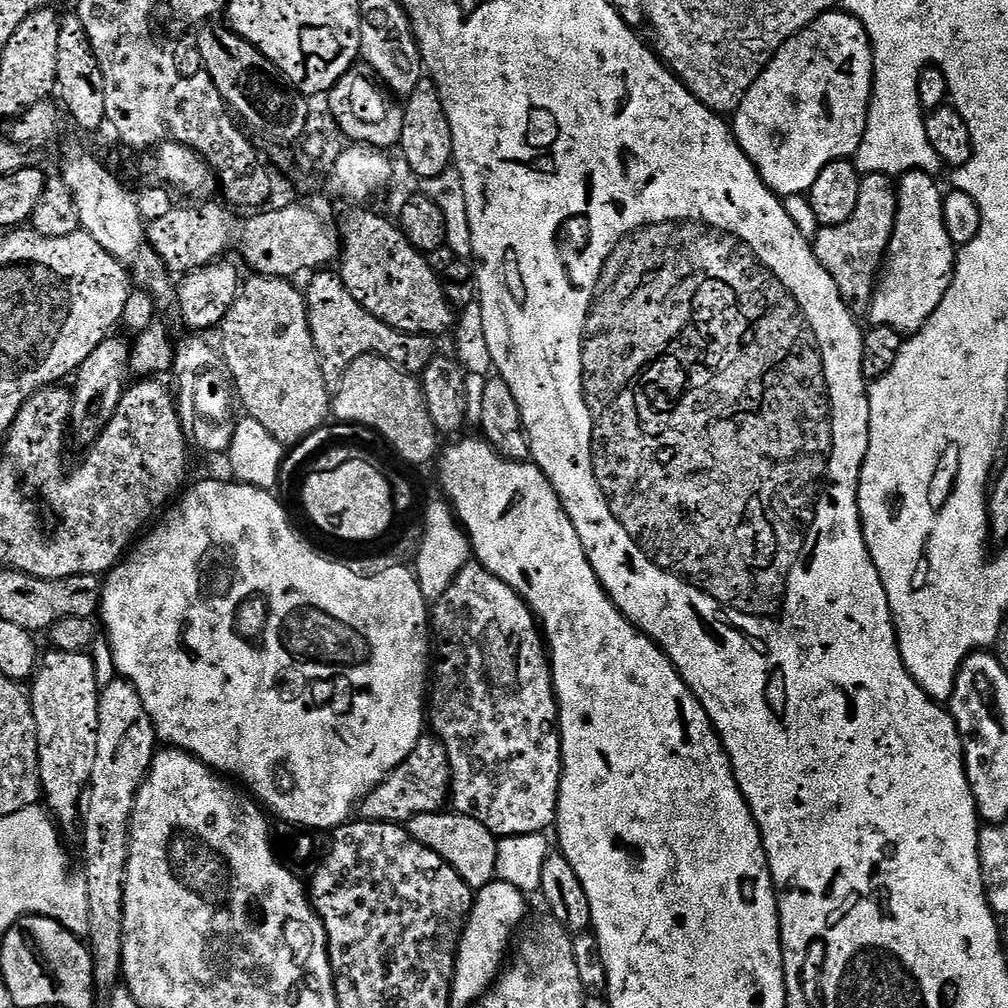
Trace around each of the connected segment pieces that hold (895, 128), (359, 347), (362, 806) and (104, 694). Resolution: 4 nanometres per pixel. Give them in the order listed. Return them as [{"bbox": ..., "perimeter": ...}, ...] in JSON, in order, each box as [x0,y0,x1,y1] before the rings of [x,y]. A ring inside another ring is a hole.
[{"bbox":[854,56,942,178],"perimeter":[[[880,56],[880,64],[872,64],[872,102],[868,110],[868,125],[864,131],[864,140],[854,157],[857,172],[881,172],[883,176],[899,178],[906,172],[939,173],[942,165],[934,146],[926,138],[924,116],[918,102],[918,82],[912,80],[912,68],[908,56]],[[892,68],[892,72],[888,72]],[[900,68],[900,72],[896,72]]]},{"bbox":[306,270,438,381],"perimeter":[[[320,270],[311,277],[306,287],[306,303],[308,306],[308,325],[314,340],[316,353],[320,356],[320,366],[325,380],[339,381],[344,369],[349,368],[360,356],[381,356],[391,364],[401,365],[405,372],[422,374],[426,366],[438,355],[437,341],[431,336],[399,332],[386,322],[374,318],[346,290],[339,275],[332,270]]]},{"bbox":[358,734,449,822],"perimeter":[[[428,734],[417,742],[411,754],[395,770],[359,801],[358,812],[366,820],[407,822],[418,814],[441,811],[449,796],[448,755],[440,741]]]},{"bbox":[82,678,158,989],"perimeter":[[[116,678],[113,684],[104,684],[100,694],[100,713],[98,714],[98,726],[96,727],[96,757],[92,759],[92,779],[90,787],[86,792],[86,807],[82,812],[82,820],[84,816],[84,868],[82,867],[82,875],[86,882],[86,890],[88,891],[88,902],[90,912],[88,914],[88,934],[86,943],[90,949],[92,956],[92,975],[94,984],[97,989],[111,989],[113,985],[121,979],[122,969],[122,918],[124,917],[124,879],[126,878],[126,866],[128,865],[128,830],[132,822],[132,811],[134,810],[134,802],[138,790],[142,786],[142,782],[148,776],[148,769],[152,767],[152,757],[158,748],[158,737],[152,728],[152,720],[149,719],[144,709],[144,704],[140,700],[140,695],[136,693],[135,688],[123,678]]]}]

